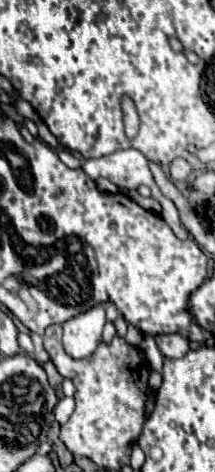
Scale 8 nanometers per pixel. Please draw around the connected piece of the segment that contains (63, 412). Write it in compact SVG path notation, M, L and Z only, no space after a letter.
M62 397L62 399L58 401L58 405L54 407L54 417L56 417L56 421L58 421L60 425L64 425L64 423L70 419L72 411L74 411L74 399L72 399L72 397Z

